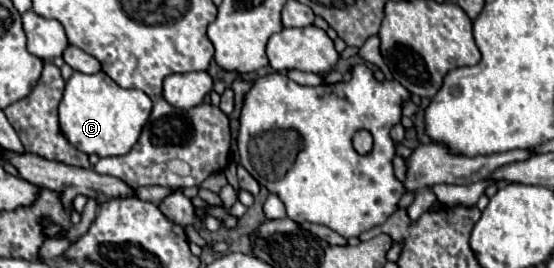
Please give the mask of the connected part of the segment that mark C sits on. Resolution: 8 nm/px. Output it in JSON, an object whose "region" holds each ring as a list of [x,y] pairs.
{"region":[[[75,72],[67,84],[59,104],[59,124],[65,138],[85,154],[123,156],[127,154],[151,114],[151,98],[141,90],[127,90],[117,86],[105,72],[81,74]]]}

